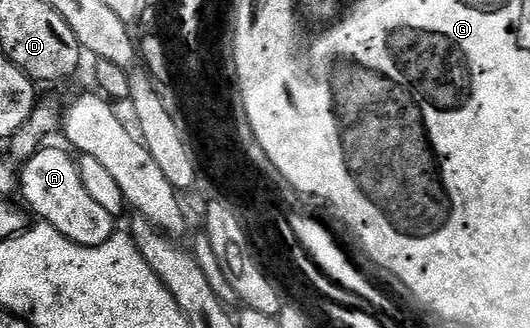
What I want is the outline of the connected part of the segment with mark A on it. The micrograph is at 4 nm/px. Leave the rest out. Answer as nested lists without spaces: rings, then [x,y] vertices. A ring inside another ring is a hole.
[[[40,147],[36,149],[35,154],[28,161],[22,162],[18,188],[18,192],[23,193],[24,202],[22,201],[22,204],[32,214],[35,212],[39,216],[36,218],[42,224],[52,225],[54,229],[61,231],[61,235],[65,235],[65,239],[69,239],[73,243],[85,247],[97,247],[101,243],[105,243],[117,232],[116,218],[111,217],[109,211],[105,211],[90,197],[89,191],[85,188],[85,183],[81,183],[81,173],[76,158],[74,156],[71,158],[70,155],[72,156],[72,154],[66,148],[63,148],[64,150],[47,148]]]

